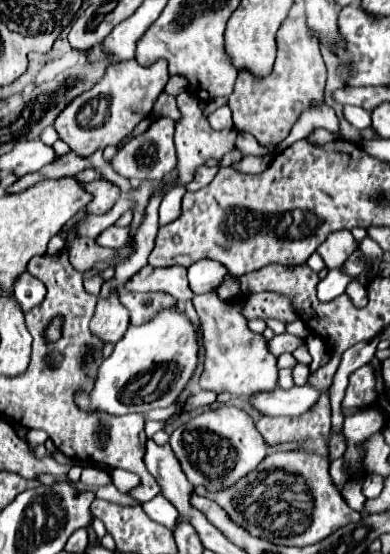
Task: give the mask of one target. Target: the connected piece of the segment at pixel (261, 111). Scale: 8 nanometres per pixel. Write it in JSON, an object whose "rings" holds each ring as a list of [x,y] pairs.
{"rings":[[[285,19],[277,31],[277,59],[273,73],[261,81],[257,81],[251,73],[239,73],[237,77],[235,91],[229,95],[235,129],[251,133],[265,147],[279,145],[311,101],[321,101],[325,81],[327,67],[321,51],[313,45],[313,37],[309,37],[305,19]]]}

